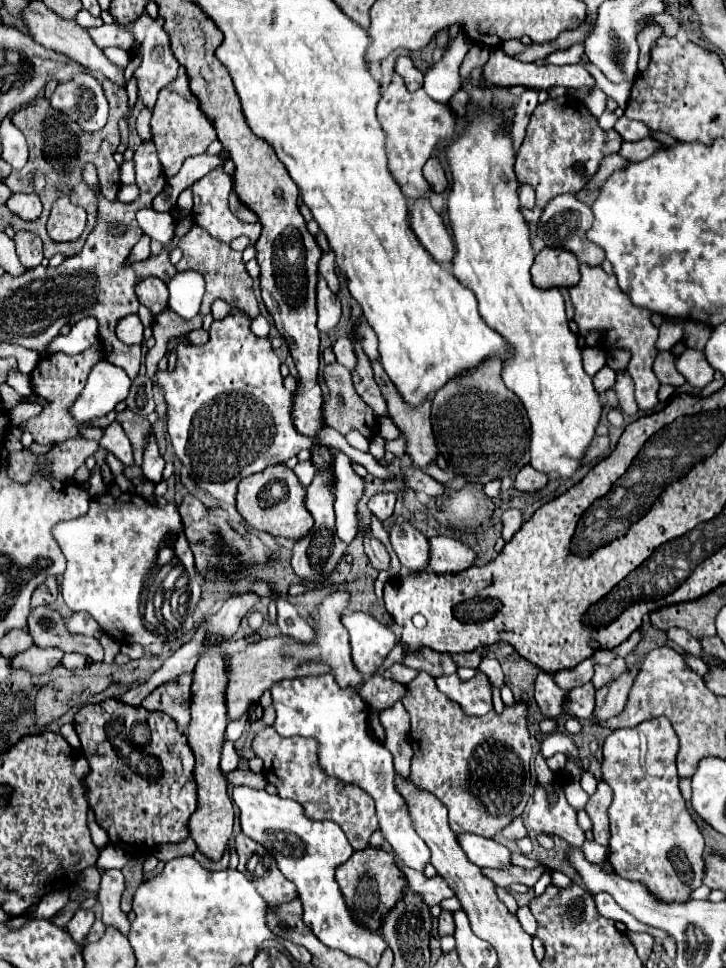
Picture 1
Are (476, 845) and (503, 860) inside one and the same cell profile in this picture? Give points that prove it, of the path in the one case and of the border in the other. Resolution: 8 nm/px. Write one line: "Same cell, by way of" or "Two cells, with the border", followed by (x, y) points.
Same cell, by way of (490, 851)

